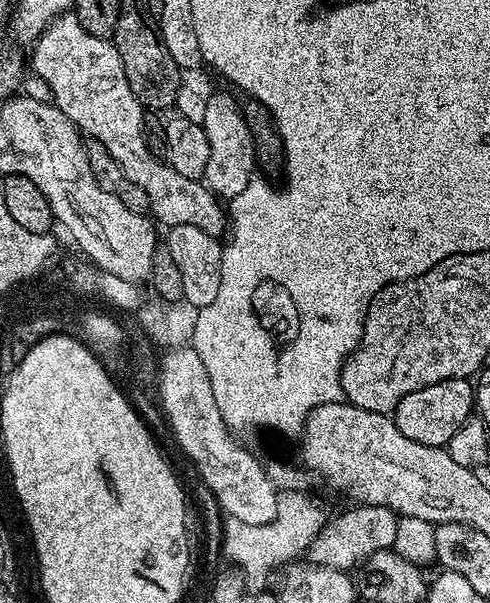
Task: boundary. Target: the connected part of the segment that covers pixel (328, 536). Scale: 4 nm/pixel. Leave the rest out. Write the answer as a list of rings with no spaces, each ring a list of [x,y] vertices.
[[[353,504],[350,510],[342,512],[338,518],[330,517],[307,551],[310,563],[326,566],[332,570],[352,571],[352,566],[364,563],[375,552],[390,549],[396,540],[399,527],[398,515],[385,506]]]

